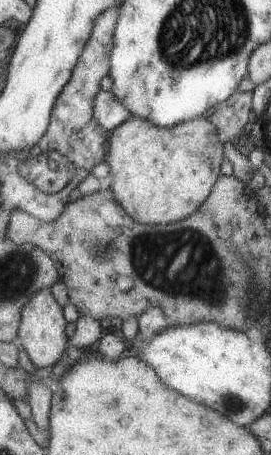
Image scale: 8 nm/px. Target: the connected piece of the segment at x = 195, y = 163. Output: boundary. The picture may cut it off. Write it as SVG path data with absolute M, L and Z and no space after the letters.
M204 114L172 127L158 127L148 119L131 118L109 132L107 149L104 161L108 163L110 173L106 183L122 209L136 223L144 225L179 222L192 215L212 193L221 175L220 165L224 158L224 144L220 141L220 135Z

